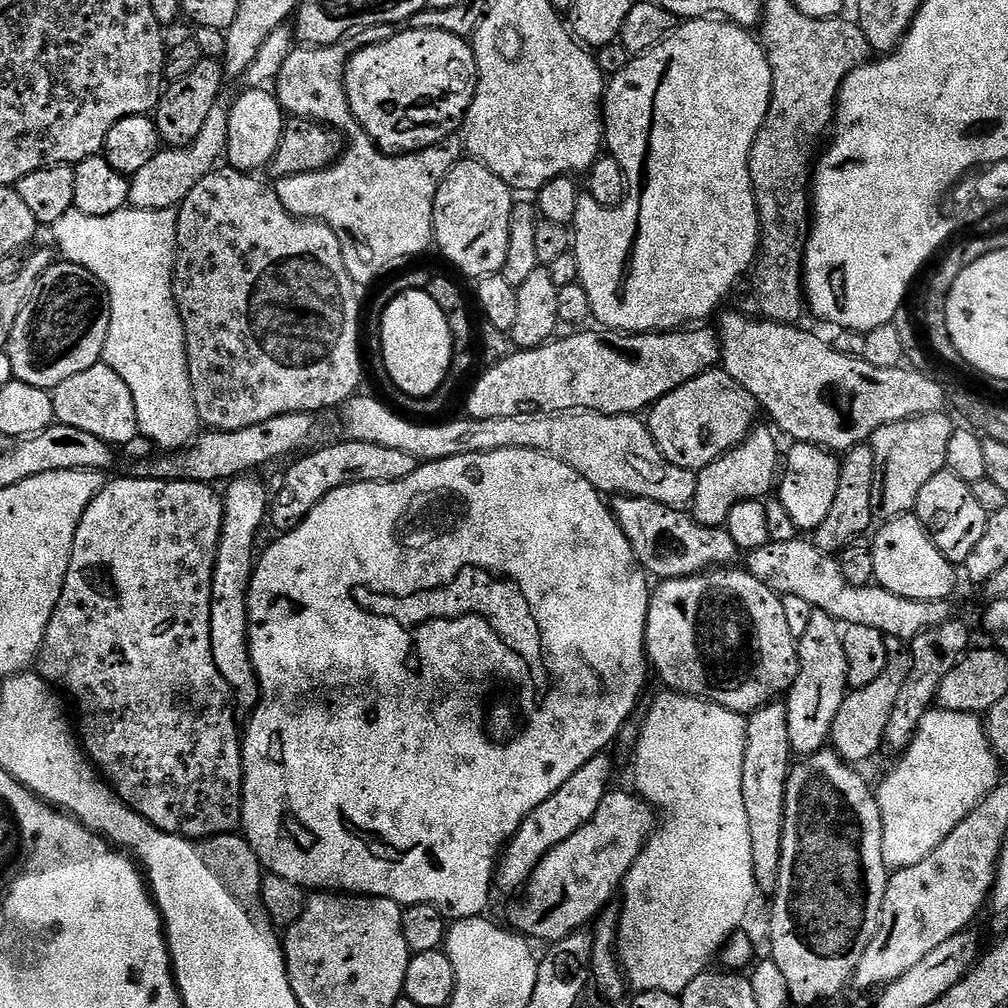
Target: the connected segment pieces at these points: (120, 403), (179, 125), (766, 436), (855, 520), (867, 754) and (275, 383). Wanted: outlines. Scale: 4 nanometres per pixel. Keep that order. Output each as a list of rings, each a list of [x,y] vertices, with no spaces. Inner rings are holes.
[[[101,362],[90,366],[90,370],[82,370],[82,374],[74,374],[74,378],[66,378],[66,382],[51,389],[51,394],[55,423],[75,426],[113,446],[137,439],[140,427],[134,410],[134,394],[130,394],[130,386],[126,386],[126,382],[122,382],[108,364]]]
[[[203,59],[190,74],[186,74],[186,78],[178,78],[165,87],[154,119],[160,139],[167,147],[185,148],[198,138],[198,134],[202,134],[202,126],[206,126],[206,118],[210,118],[210,110],[214,110],[216,101],[221,99],[224,80],[223,63],[219,59]]]
[[[757,427],[752,435],[734,450],[719,456],[710,466],[699,469],[696,496],[690,505],[691,515],[695,516],[702,526],[719,528],[727,525],[730,512],[734,510],[734,506],[738,506],[738,502],[759,500],[767,497],[771,488],[773,491],[781,464],[782,452],[776,449],[775,438],[766,429]]]
[[[871,443],[856,444],[843,453],[838,474],[838,494],[834,494],[834,506],[830,506],[830,514],[826,522],[818,526],[814,533],[814,543],[818,550],[829,554],[838,554],[843,548],[857,543],[860,536],[869,535],[868,527],[874,523],[872,515],[872,499],[876,489],[876,463]]]
[[[893,651],[888,657],[886,670],[882,670],[882,674],[878,674],[878,678],[874,678],[874,682],[870,682],[870,686],[853,688],[845,696],[842,706],[838,710],[838,718],[834,718],[830,744],[846,764],[861,766],[860,764],[866,763],[879,748],[885,747],[886,726],[890,723],[894,702],[898,702],[898,694],[902,691],[906,677],[910,675],[911,665],[911,651]]]
[[[231,166],[217,167],[210,174],[206,174],[206,178],[202,178],[202,182],[198,182],[194,190],[190,190],[190,194],[186,194],[176,212],[178,238],[176,268],[172,272],[172,293],[184,327],[190,386],[194,390],[194,406],[198,406],[201,425],[205,429],[217,432],[246,430],[246,426],[258,426],[258,422],[278,418],[278,414],[320,414],[323,408],[339,409],[361,391],[360,379],[364,376],[364,368],[360,365],[360,300],[356,297],[358,288],[352,283],[346,270],[342,246],[334,230],[329,224],[319,220],[291,216],[286,206],[282,206],[275,187],[271,183],[263,184],[256,179],[260,178],[240,172]]]

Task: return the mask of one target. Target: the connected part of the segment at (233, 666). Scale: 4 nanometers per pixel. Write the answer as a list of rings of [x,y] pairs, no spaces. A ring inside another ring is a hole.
[[[256,474],[238,476],[235,480],[227,481],[225,488],[228,489],[223,489],[224,517],[222,534],[218,542],[218,554],[214,562],[212,601],[210,602],[210,646],[214,654],[214,666],[218,666],[218,674],[222,674],[222,678],[228,680],[228,684],[232,687],[235,707],[241,713],[244,711],[244,714],[251,713],[252,709],[260,703],[260,680],[256,676],[256,667],[252,665],[248,649],[248,591],[252,581],[254,553],[257,551],[256,536],[266,524],[270,492],[269,489],[264,489],[264,484],[258,477],[259,475]]]

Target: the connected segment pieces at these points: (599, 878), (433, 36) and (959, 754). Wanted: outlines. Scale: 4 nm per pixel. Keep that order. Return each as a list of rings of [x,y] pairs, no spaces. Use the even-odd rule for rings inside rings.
[[[609,790],[602,798],[602,806],[598,806],[594,818],[590,818],[590,822],[586,822],[586,826],[582,826],[582,830],[570,834],[570,838],[566,838],[566,842],[554,846],[554,850],[550,850],[542,858],[542,862],[538,862],[538,866],[533,870],[526,885],[528,900],[524,900],[512,908],[513,925],[511,924],[511,927],[519,935],[532,942],[544,940],[545,945],[556,944],[562,938],[591,925],[611,905],[608,903],[611,902],[612,895],[615,892],[617,895],[621,891],[628,872],[658,827],[656,809],[651,804],[647,804],[639,794],[629,792]]]
[[[414,27],[407,31],[397,31],[386,42],[358,50],[346,66],[344,75],[346,98],[354,118],[358,118],[377,148],[390,156],[405,156],[407,152],[429,148],[447,136],[457,135],[476,97],[476,55],[465,37]]]
[[[933,710],[927,712],[909,748],[905,748],[900,760],[888,772],[888,777],[875,789],[876,800],[880,803],[882,814],[882,854],[889,869],[909,868],[922,858],[929,856],[941,842],[995,790],[1001,783],[1002,765],[992,753],[992,744],[988,740],[986,724],[979,715],[970,712],[945,712]]]

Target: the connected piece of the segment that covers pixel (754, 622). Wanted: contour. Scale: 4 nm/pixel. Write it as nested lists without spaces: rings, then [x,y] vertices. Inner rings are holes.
[[[709,570],[701,572],[699,576],[687,576],[677,580],[665,580],[655,585],[648,602],[648,625],[644,631],[644,647],[648,653],[651,667],[664,679],[663,687],[673,692],[680,692],[683,696],[697,696],[699,700],[709,700],[723,708],[729,708],[731,712],[751,714],[757,712],[762,706],[773,703],[777,698],[783,697],[792,689],[792,683],[798,678],[800,669],[800,649],[798,638],[790,634],[790,626],[786,623],[786,613],[782,610],[782,599],[777,593],[772,592],[758,578],[754,578],[751,572],[741,570]]]

